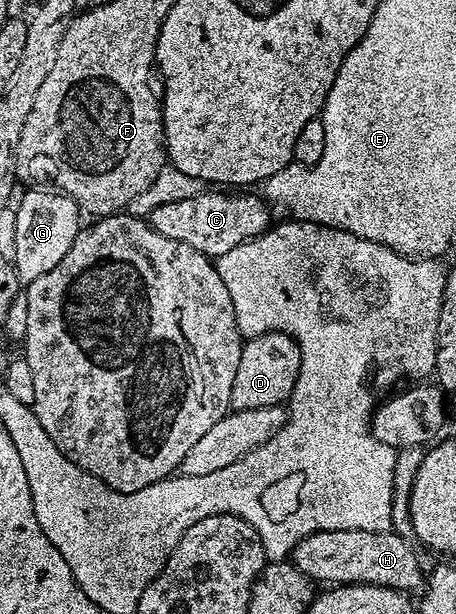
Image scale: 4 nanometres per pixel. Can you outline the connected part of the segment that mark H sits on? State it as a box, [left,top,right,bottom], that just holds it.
[290,531,426,594]

